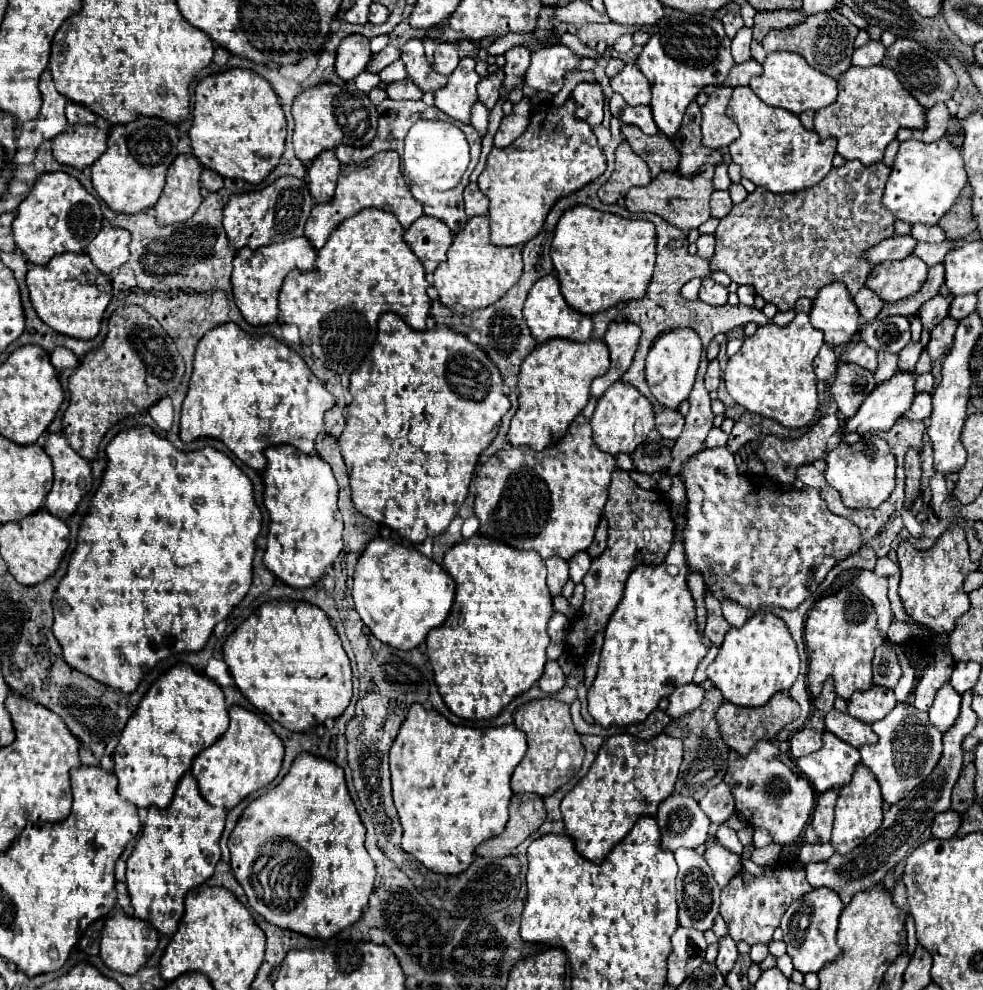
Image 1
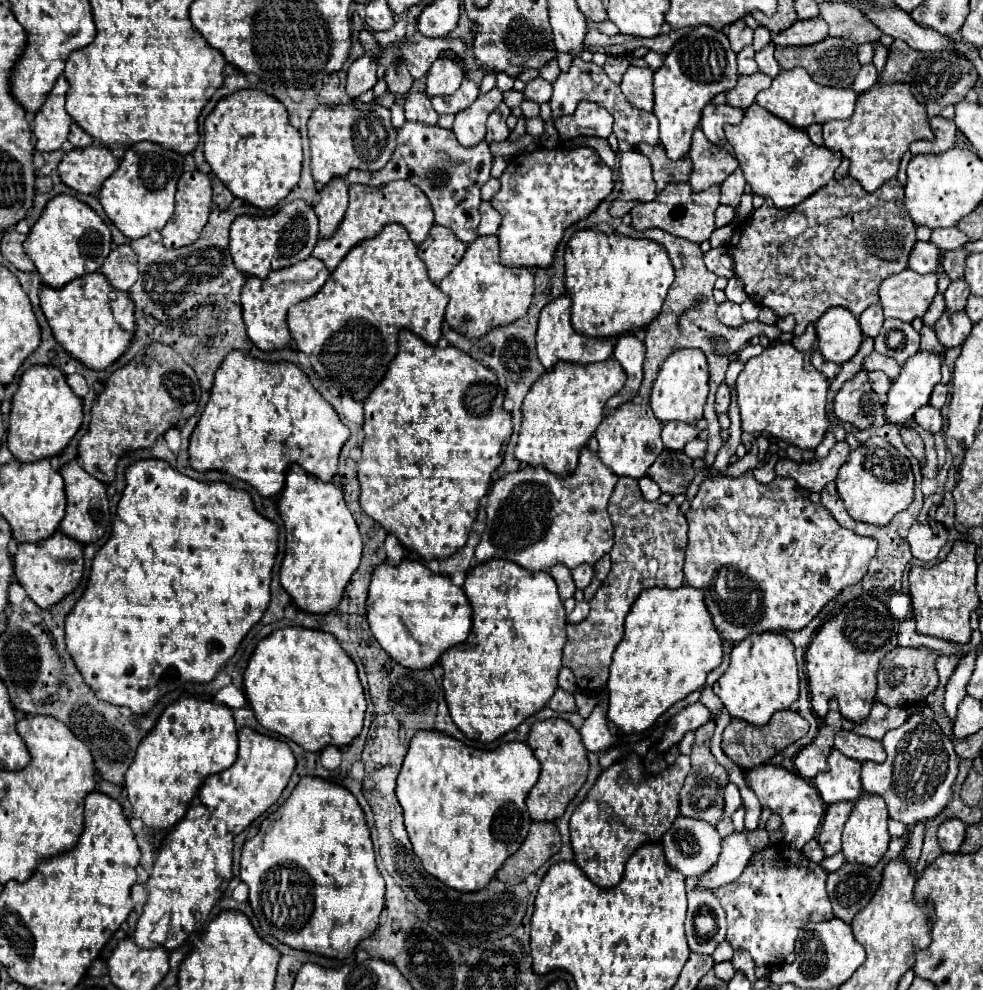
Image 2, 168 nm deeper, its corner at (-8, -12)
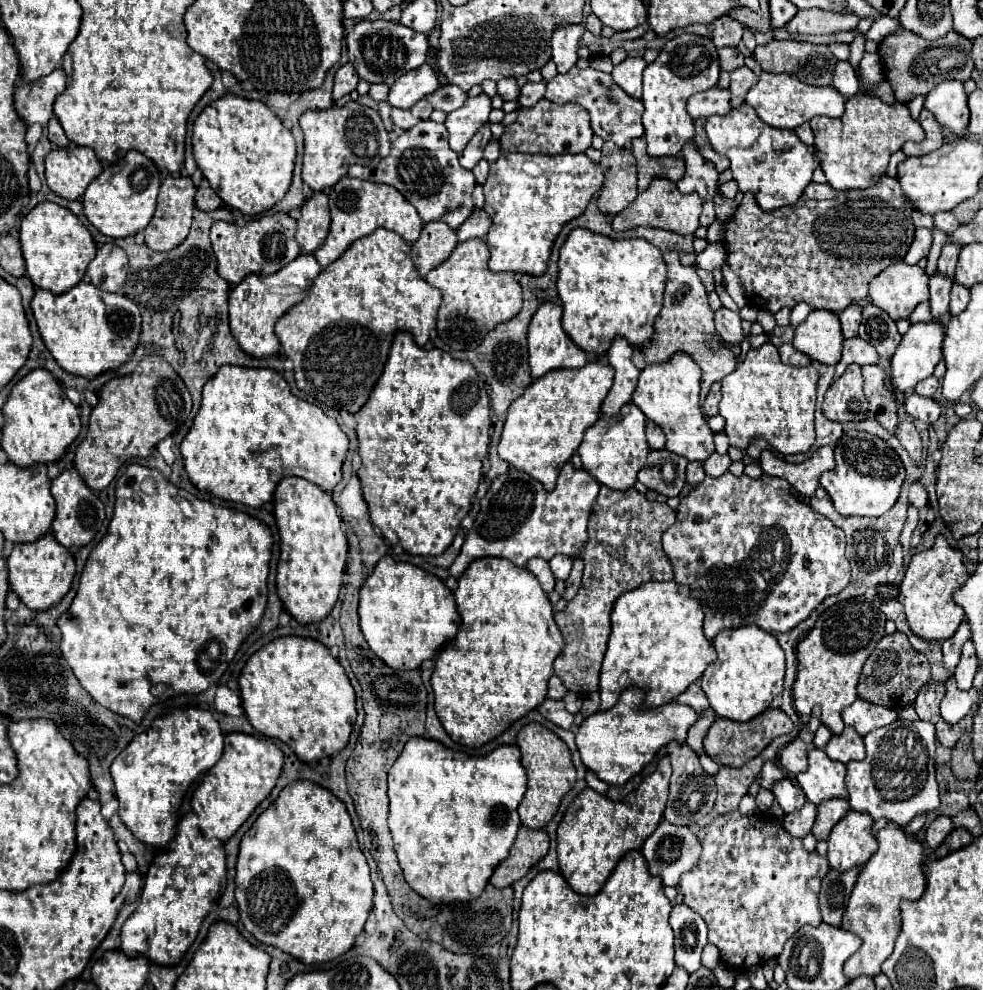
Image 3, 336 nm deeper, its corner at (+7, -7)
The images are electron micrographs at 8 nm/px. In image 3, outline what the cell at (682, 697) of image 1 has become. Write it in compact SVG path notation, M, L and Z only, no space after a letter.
M633 687L621 695L615 707L589 715L577 729L575 743L583 765L601 781L609 785L625 785L653 761L661 747L671 741L683 745L687 741L687 731L697 723L697 719L699 715L689 705L675 701L661 707L645 707L645 691L641 691L641 687Z

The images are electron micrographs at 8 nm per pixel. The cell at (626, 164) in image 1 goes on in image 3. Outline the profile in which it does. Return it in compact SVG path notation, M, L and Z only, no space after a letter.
M609 141L601 153L599 165L605 173L605 185L599 191L597 207L605 215L617 215L637 199L637 163L629 149L621 149Z

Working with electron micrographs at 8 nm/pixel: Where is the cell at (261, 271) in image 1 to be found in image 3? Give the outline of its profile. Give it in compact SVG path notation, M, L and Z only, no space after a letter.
M299 255L295 261L285 265L283 271L277 271L275 275L267 275L267 277L249 275L231 289L231 295L229 295L231 333L247 355L261 359L261 357L271 357L279 353L281 345L273 327L283 313L287 313L293 305L303 301L319 271L321 271L321 265L317 263L315 257Z

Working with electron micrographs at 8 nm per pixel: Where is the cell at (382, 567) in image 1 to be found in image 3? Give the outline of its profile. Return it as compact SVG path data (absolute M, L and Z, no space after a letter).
M389 555L377 561L373 573L367 577L361 589L359 617L361 617L361 631L371 651L375 651L377 657L381 657L393 669L419 669L423 661L433 659L437 651L457 635L461 625L461 617L455 607L453 593L435 575L411 563L399 563Z

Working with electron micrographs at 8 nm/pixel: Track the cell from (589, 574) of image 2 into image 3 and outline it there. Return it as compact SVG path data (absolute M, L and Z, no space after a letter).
M553 555L553 559L549 559L551 573L555 575L555 579L561 579L561 581L565 581L569 577L571 565L573 565L573 559L567 555Z

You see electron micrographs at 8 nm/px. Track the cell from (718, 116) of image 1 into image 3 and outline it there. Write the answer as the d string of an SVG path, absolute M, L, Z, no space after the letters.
M713 87L705 93L697 93L697 95L689 97L687 111L689 111L689 115L693 115L693 119L711 117L711 115L727 115L731 111L729 89Z

